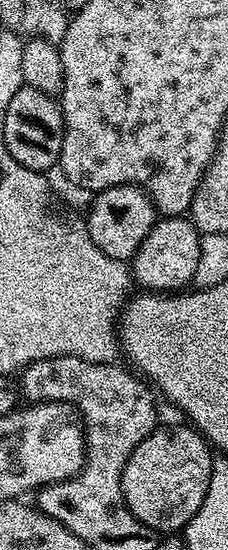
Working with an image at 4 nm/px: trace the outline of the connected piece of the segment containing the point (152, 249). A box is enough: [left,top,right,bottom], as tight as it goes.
[131,217,202,293]

